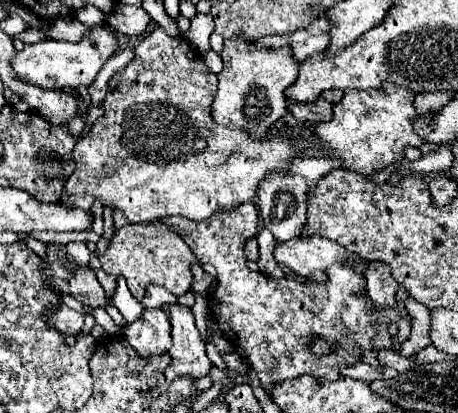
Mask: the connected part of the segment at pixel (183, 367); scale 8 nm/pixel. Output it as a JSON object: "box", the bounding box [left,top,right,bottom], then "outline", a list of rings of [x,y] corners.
{"box":[165,304,211,382],"outline":[[[181,304],[169,306],[171,322],[171,364],[165,368],[165,378],[171,382],[177,376],[201,378],[211,370],[211,360],[205,354],[205,342],[195,326],[191,308]]]}

